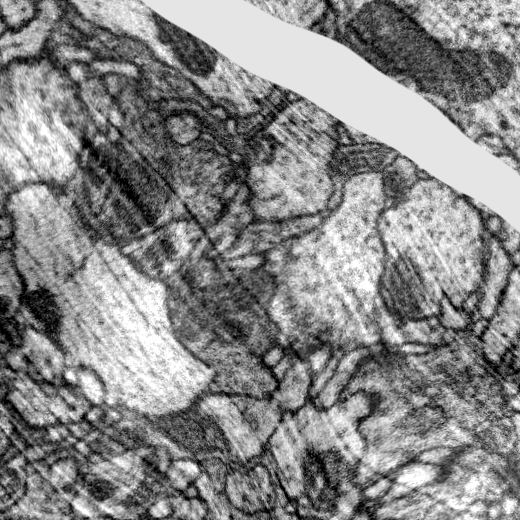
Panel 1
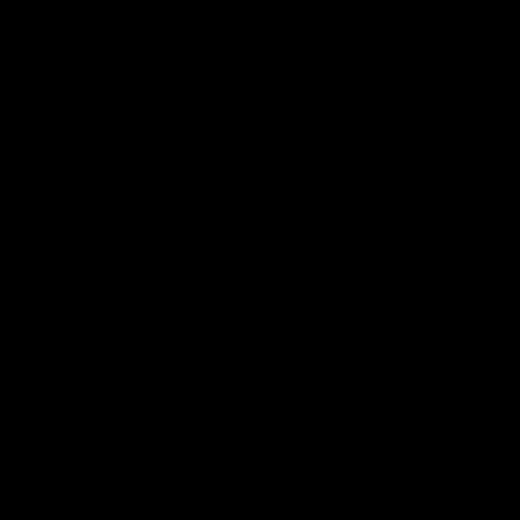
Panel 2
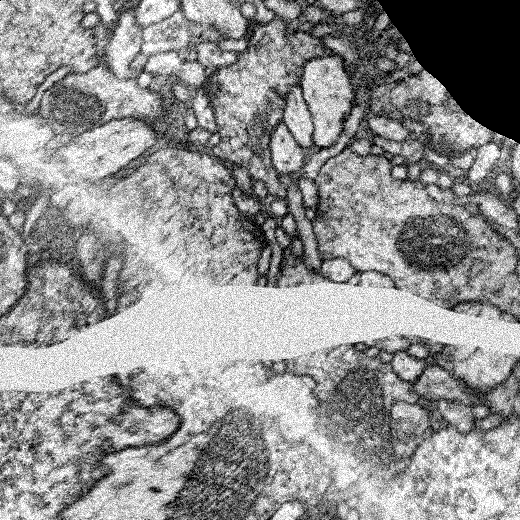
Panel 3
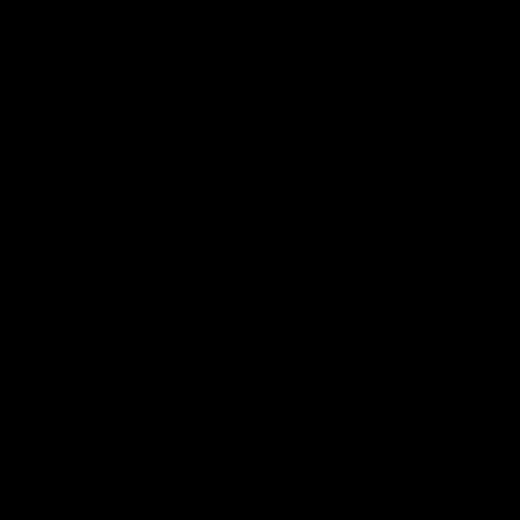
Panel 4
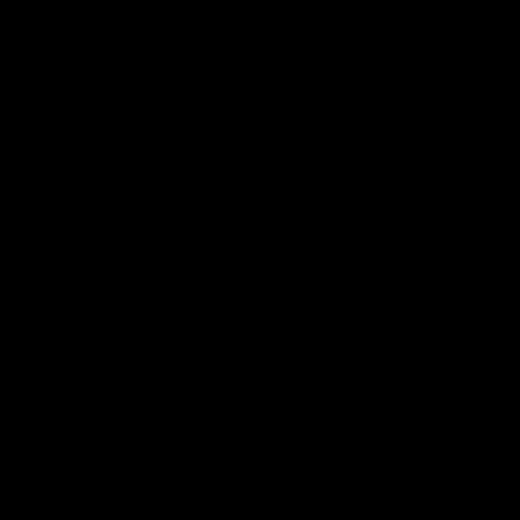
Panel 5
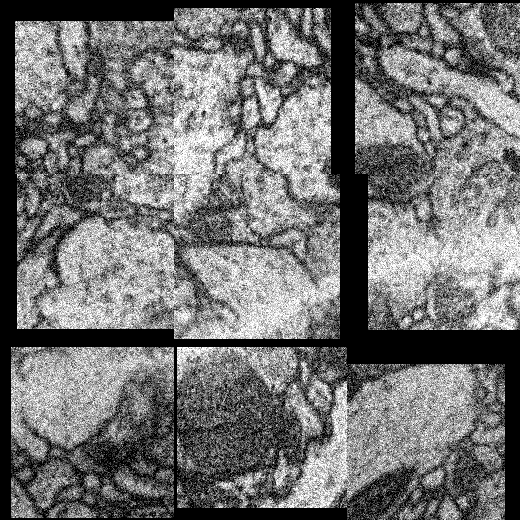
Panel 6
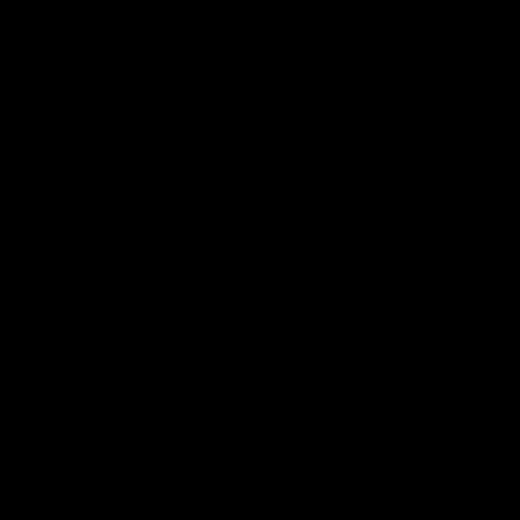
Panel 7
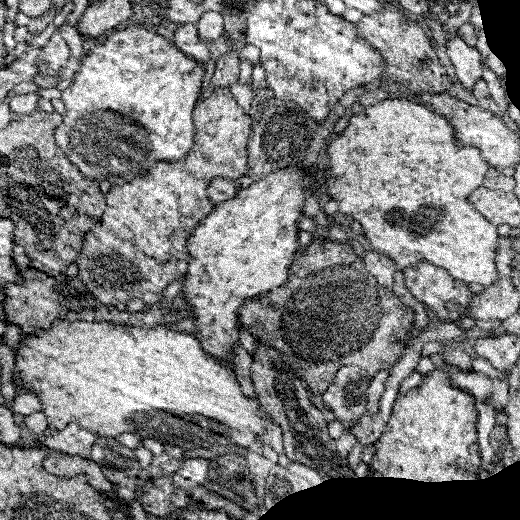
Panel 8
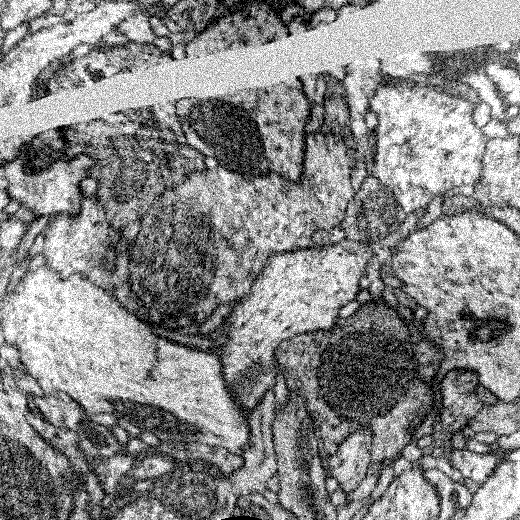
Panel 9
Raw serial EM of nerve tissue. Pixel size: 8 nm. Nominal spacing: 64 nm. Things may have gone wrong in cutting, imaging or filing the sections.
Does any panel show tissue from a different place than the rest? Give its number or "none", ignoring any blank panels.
3

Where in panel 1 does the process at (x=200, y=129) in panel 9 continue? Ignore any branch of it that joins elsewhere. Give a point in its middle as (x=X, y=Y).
(x=431, y=240)

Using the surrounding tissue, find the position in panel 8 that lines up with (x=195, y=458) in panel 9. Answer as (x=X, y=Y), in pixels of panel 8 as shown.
(x=217, y=459)

